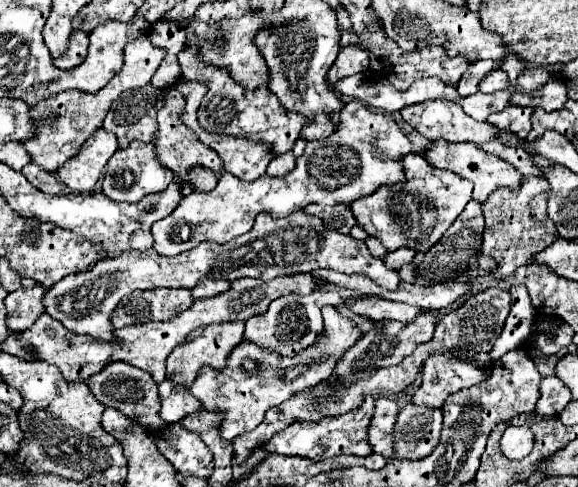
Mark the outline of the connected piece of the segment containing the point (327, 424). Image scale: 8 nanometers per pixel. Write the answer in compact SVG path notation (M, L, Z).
M366 397L362 401L362 407L356 407L354 411L348 411L338 417L326 417L320 419L320 423L290 423L286 431L278 431L278 435L272 435L266 443L262 443L262 449L270 453L282 453L282 455L298 455L308 457L312 461L322 461L336 455L370 455L372 449L366 441L370 417L374 413L374 399Z

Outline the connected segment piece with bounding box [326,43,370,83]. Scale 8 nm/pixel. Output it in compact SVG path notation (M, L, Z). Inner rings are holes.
M356 43L354 45L346 45L346 47L340 49L338 59L334 61L334 65L330 67L330 71L326 75L326 81L334 83L334 81L338 81L342 77L366 71L368 69L368 61L370 61L370 53L362 45L356 45Z

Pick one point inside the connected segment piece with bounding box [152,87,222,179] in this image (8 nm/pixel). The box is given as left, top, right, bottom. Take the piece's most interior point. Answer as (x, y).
(177, 148)

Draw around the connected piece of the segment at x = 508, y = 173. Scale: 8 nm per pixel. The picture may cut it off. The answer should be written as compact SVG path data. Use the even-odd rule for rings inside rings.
M438 139L430 145L430 149L424 153L424 157L428 159L430 165L434 165L438 169L448 169L464 179L470 179L474 183L472 197L478 203L484 203L488 199L488 195L492 195L498 189L516 189L522 183L522 175L520 175L520 171L516 171L516 167L512 167L504 159L498 159L496 155L482 151L474 143L448 143L444 139Z

